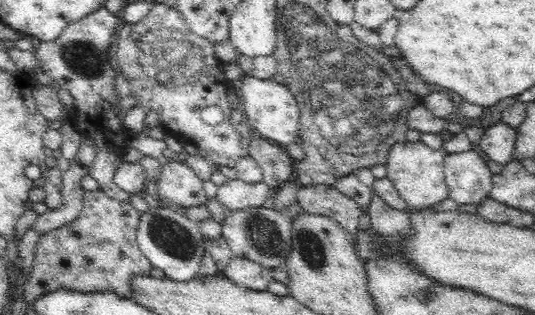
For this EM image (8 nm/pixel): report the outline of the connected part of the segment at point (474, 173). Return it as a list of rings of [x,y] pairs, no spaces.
[[[472,149],[465,152],[451,152],[445,157],[444,177],[447,198],[461,204],[479,204],[489,197],[493,173],[487,161]]]

